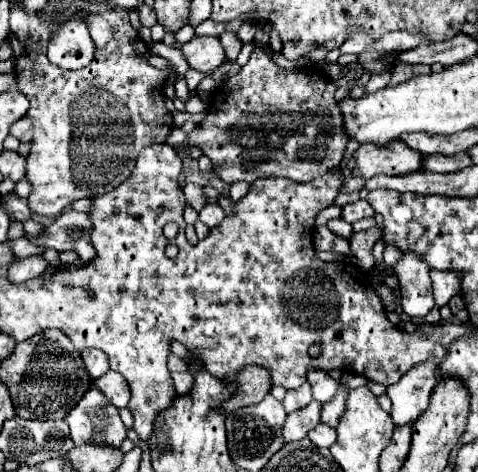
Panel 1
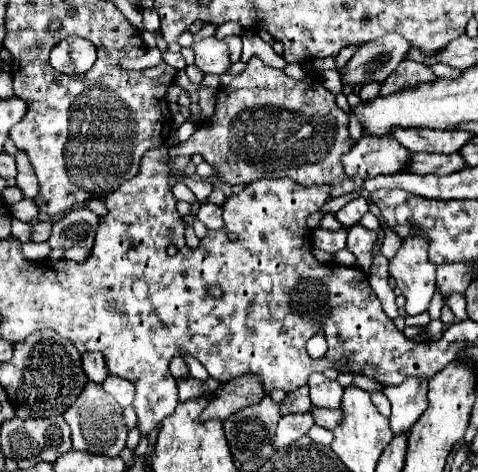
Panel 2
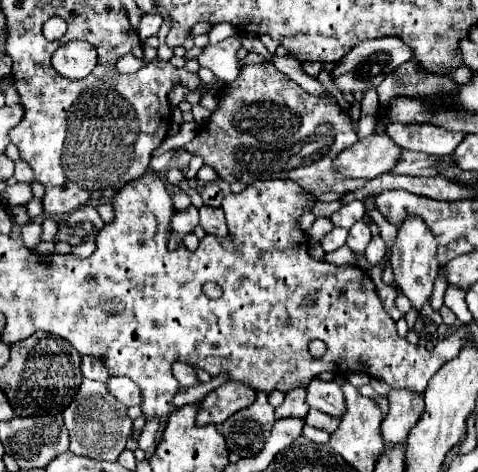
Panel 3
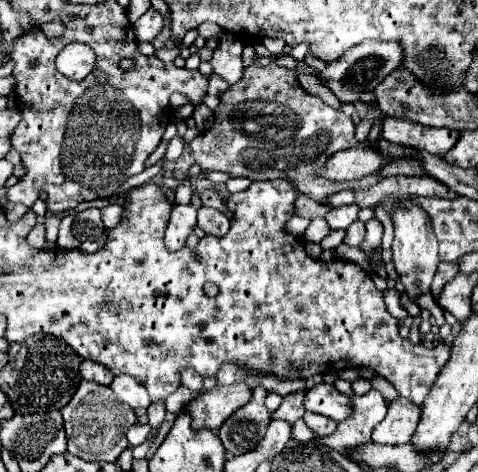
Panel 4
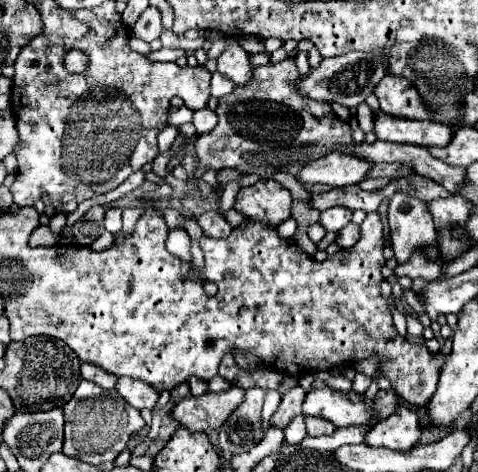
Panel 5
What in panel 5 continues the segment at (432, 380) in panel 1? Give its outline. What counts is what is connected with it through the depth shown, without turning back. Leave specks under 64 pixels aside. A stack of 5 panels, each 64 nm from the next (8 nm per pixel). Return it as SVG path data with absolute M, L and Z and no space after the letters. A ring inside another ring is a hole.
M400 402L396 412L388 420L372 426L368 436L364 438L364 442L368 442L368 446L372 448L384 446L396 452L406 452L408 448L416 446L418 440L420 440L418 416L404 402Z

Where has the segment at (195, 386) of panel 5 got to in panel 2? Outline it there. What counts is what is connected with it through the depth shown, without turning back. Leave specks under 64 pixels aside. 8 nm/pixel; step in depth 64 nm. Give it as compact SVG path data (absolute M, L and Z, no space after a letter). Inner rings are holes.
M174 358L174 360L170 362L170 370L172 370L174 378L178 378L178 380L190 378L190 370L188 370L188 366L186 366L186 362L184 362L182 358Z

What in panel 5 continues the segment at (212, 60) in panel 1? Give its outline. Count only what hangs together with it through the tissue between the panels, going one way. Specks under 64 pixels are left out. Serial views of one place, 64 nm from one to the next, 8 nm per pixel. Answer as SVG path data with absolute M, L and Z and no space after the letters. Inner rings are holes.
M228 38L228 48L218 58L218 72L230 78L234 84L244 86L248 80L252 80L252 62L250 54L238 44L236 38Z

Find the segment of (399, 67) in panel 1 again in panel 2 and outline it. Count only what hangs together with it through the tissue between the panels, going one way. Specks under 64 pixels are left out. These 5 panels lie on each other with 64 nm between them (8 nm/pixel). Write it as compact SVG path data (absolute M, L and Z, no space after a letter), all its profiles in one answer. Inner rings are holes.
M404 60L400 64L400 68L396 68L392 72L392 76L388 76L388 80L384 80L380 84L380 94L388 96L392 92L398 92L400 88L412 88L412 86L422 84L422 82L436 82L436 74L424 64Z

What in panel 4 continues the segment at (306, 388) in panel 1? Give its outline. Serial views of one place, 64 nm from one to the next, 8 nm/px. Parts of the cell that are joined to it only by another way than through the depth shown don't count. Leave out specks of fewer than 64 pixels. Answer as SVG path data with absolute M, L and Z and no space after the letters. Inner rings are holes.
M298 390L298 392L290 392L288 396L284 396L280 408L272 414L272 420L284 420L284 422L296 422L298 418L304 416L304 406L302 406L302 400L304 400L304 390Z

